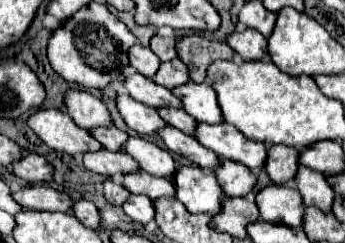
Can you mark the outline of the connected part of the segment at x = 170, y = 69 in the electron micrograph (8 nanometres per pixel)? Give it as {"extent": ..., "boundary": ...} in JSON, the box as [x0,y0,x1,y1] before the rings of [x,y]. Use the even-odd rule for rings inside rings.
{"extent":[153,58,191,90],"boundary":[[[175,58],[175,60],[169,60],[169,62],[161,62],[159,72],[155,74],[153,80],[157,84],[173,90],[181,84],[187,84],[191,78],[189,78],[189,68],[179,58]]]}

